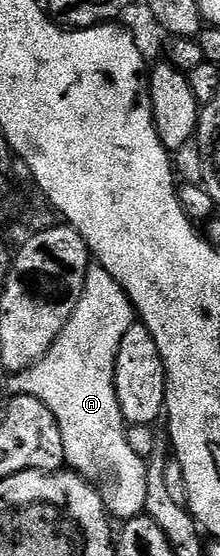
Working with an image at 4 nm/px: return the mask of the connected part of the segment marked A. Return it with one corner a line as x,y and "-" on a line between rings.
93,261
89,264
87,277
85,278
85,291
81,294
79,305
75,309
75,313
71,317
71,321
67,321
67,325
57,336
57,342
50,346
45,358
40,359
29,368
27,374
24,376
27,386
28,394
38,398
54,414
59,429
62,434
63,449
65,450
65,463
76,474
80,475
86,481
92,481
97,490
101,493
101,499
105,502
105,508
109,510
110,516
114,520
128,521
135,519
140,515
146,514
147,504
149,502
149,473
150,468
147,466
146,460
139,457
139,453
135,453
135,449
131,449
131,445
127,445
127,424
123,413
119,409
119,397
117,396
117,386
115,385
115,377
117,376
117,358
119,357
119,349
123,345
123,337
127,333
127,329
135,326
135,312
133,303
126,295
125,290
118,285
115,277
111,277
111,273
107,273
107,269
103,269
103,265
99,262

